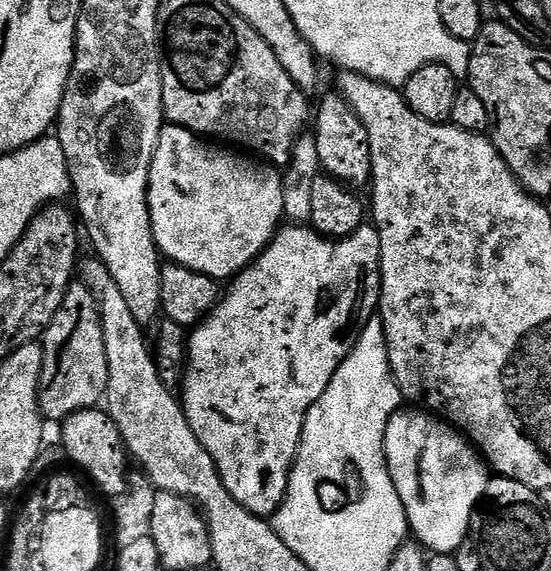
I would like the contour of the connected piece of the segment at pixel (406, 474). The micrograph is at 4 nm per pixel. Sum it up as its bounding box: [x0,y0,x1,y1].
[384,408,490,554]

